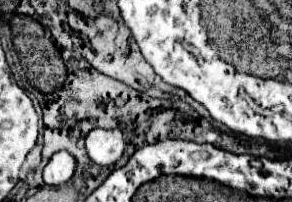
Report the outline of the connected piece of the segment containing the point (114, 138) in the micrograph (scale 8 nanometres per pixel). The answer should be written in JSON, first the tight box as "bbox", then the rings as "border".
{"bbox":[85,128,125,166],"border":[[[95,128],[87,134],[85,148],[87,148],[87,156],[97,166],[111,166],[123,156],[125,140],[123,140],[121,130]]]}

